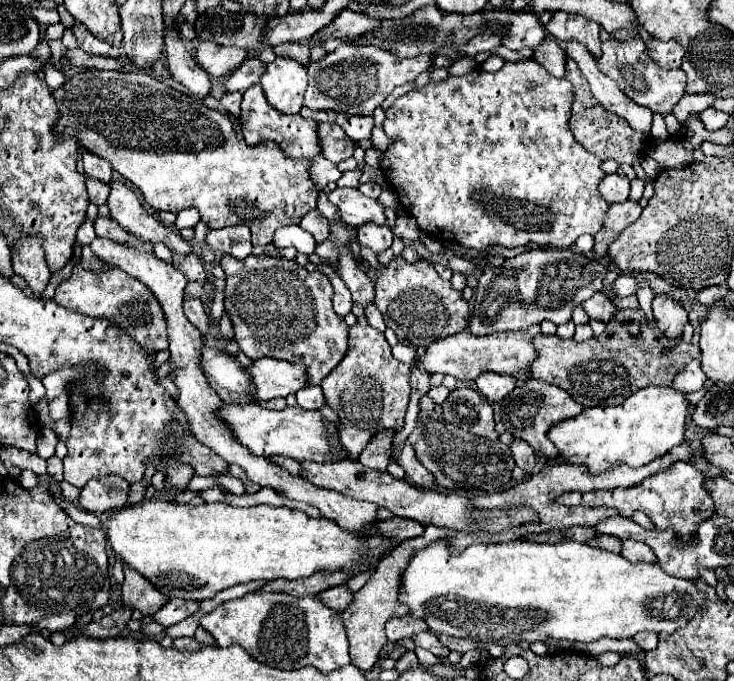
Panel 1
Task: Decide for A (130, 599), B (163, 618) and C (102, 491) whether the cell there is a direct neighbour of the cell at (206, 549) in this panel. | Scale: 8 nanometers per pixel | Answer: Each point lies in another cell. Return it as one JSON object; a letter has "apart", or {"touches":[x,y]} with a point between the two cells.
{"A":{"touches":[148,581]},"B":{"touches":[185,599]},"C":{"touches":[114,510]}}

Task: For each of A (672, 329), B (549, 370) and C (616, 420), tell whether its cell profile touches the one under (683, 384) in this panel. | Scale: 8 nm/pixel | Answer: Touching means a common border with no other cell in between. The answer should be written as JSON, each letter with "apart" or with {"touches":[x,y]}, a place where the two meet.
{"A":"apart","B":{"touches":[680,370]},"C":{"touches":[677,389]}}

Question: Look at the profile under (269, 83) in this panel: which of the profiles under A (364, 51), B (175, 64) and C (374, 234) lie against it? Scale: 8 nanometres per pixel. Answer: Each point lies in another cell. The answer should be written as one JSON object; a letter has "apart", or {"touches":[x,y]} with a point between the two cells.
{"A":{"touches":[306,85]},"B":"apart","C":"apart"}

